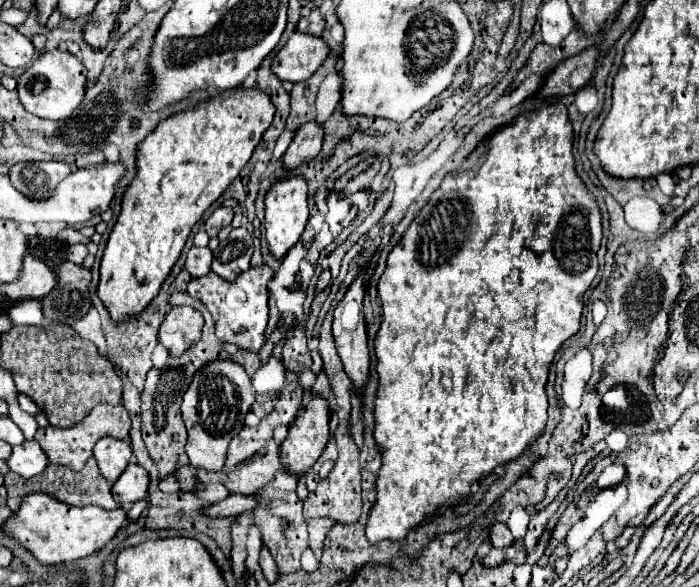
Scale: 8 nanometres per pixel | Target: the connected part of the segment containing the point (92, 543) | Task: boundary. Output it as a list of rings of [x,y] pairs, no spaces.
[[[30,494],[22,500],[20,510],[8,520],[4,530],[26,546],[42,564],[60,564],[86,558],[104,548],[124,526],[128,514],[124,508],[102,510],[100,506],[68,506],[52,496]]]

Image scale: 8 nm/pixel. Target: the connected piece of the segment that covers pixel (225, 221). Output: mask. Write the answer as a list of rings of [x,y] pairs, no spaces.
[[[220,206],[220,208],[216,208],[216,210],[210,214],[210,218],[204,222],[204,230],[208,232],[210,238],[216,238],[216,234],[220,232],[220,228],[224,228],[224,226],[228,226],[228,224],[232,222],[232,216],[234,216],[232,208]]]

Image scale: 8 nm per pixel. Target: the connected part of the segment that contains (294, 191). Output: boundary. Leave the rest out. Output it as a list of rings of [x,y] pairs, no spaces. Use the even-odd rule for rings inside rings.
[[[288,176],[284,180],[278,180],[270,186],[264,198],[264,230],[266,230],[266,240],[276,258],[284,256],[302,236],[304,226],[308,222],[310,210],[308,210],[308,188],[306,180],[302,176]]]

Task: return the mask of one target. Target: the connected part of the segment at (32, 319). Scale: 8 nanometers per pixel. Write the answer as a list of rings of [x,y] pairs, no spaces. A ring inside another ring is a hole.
[[[20,300],[6,312],[10,322],[16,324],[42,324],[42,300]]]

